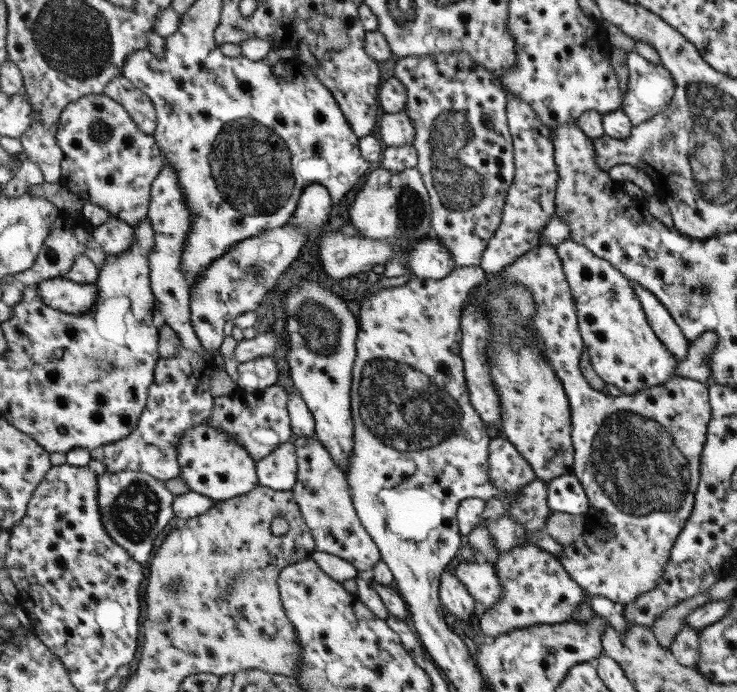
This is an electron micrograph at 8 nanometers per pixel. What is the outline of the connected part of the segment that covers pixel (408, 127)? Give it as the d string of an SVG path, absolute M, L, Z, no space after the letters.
M406 110L383 113L379 122L379 136L385 148L414 144L416 125Z

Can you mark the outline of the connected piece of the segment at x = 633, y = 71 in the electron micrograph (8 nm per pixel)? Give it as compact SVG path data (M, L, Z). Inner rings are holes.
M636 50L627 55L630 81L622 109L636 126L651 120L669 104L674 93L674 80L661 63L649 62Z

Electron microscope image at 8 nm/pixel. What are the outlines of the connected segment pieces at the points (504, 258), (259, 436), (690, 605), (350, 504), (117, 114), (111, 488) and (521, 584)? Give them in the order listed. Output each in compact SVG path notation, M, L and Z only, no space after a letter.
M510 95L508 124L514 142L516 175L508 190L503 222L495 238L484 252L481 267L488 274L497 274L511 267L519 256L523 256L544 244L545 227L551 223L557 210L557 191L560 182L559 167L556 163L556 145L552 131L540 119L536 109L517 95Z
M278 385L261 391L242 390L230 395L218 396L214 398L211 422L215 429L234 434L242 447L248 449L256 461L260 461L276 451L283 442L291 441L291 436L295 436L291 430L292 416L288 409L289 399L289 392Z
M707 591L701 594L690 596L672 606L664 614L659 615L654 621L652 631L655 633L656 640L665 647L671 644L674 636L683 629L683 619L695 607L699 608L707 602Z
M316 435L299 436L293 443L298 454L297 477L300 479L292 491L316 538L317 550L348 560L359 572L373 570L382 560L380 548L358 515L348 483L348 474L333 460L332 453Z
M105 94L87 95L75 103L68 104L59 121L57 139L65 153L62 163L64 178L61 183L79 195L84 202L97 204L108 211L112 218L123 220L135 229L139 228L151 210L155 179L166 167L164 155L155 135L143 132L128 109L119 104L114 97Z
M138 471L100 475L99 487L100 511L103 512L105 528L117 544L127 548L137 562L145 565L153 558L157 536L171 520L177 518L173 508L176 495L167 488L165 481Z
M523 543L500 556L495 567L504 584L504 595L496 607L483 611L482 632L487 639L519 628L543 624L566 623L578 606L588 600L588 592L569 574L560 558L533 543Z

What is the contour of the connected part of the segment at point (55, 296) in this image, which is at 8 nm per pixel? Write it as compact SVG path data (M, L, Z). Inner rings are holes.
M65 276L45 280L36 289L45 304L68 314L89 312L100 293L97 283L77 284Z

